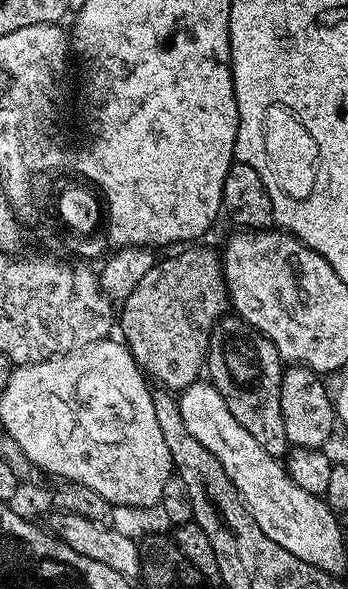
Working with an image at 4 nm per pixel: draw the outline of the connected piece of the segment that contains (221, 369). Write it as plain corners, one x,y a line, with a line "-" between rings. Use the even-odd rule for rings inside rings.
229,314
226,320
221,320
213,328
213,333
207,336
207,376
208,379
223,394
227,402
227,410
235,414
235,422
267,450
267,454
281,458
290,451
291,445
287,438
287,430
283,430
283,406
281,405
281,378
283,361
275,346
261,332
256,332
250,324
236,315

